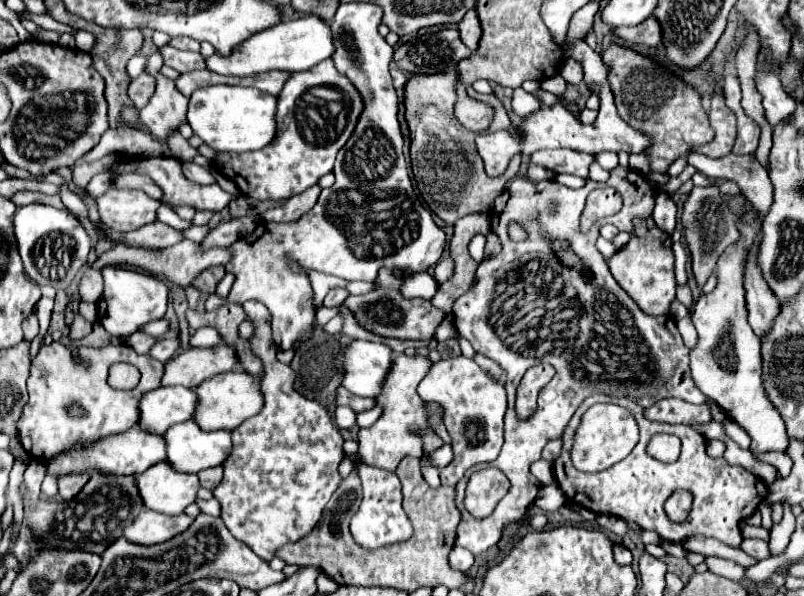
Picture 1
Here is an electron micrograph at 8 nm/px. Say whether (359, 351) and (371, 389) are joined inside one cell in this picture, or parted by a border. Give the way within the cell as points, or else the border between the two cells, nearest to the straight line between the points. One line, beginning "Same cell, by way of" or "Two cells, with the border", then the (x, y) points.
Same cell, by way of (367, 370)

